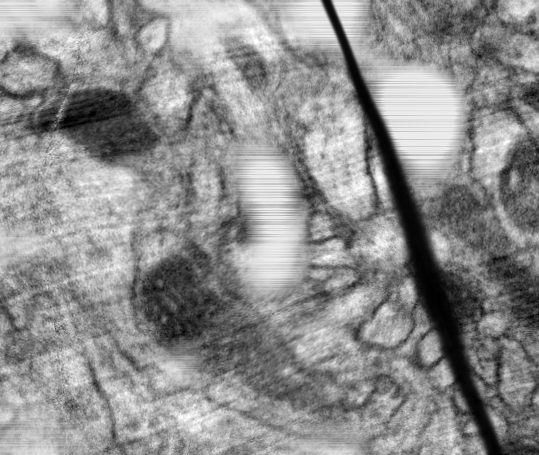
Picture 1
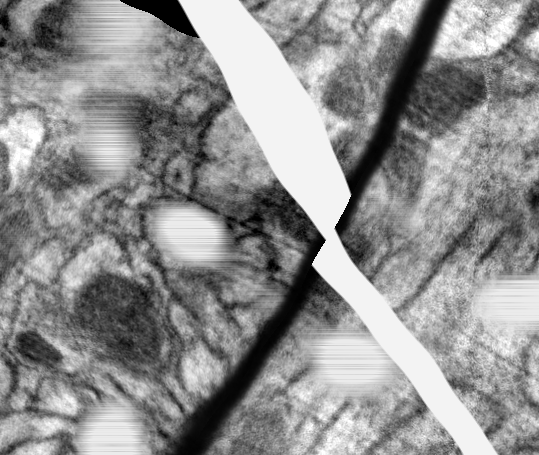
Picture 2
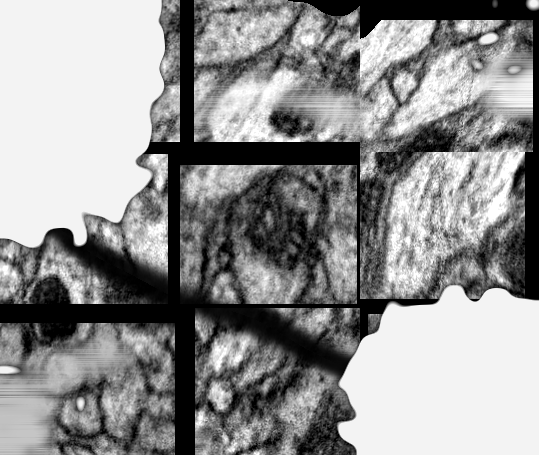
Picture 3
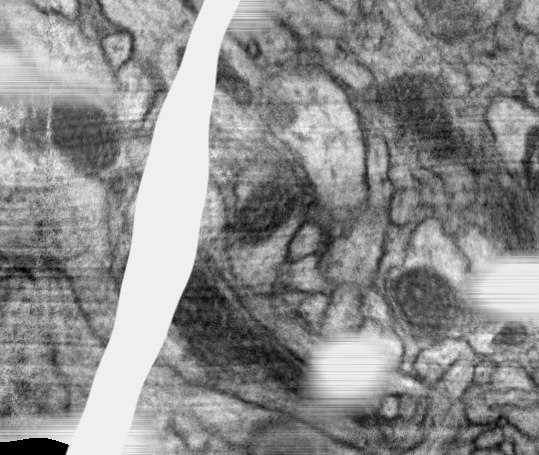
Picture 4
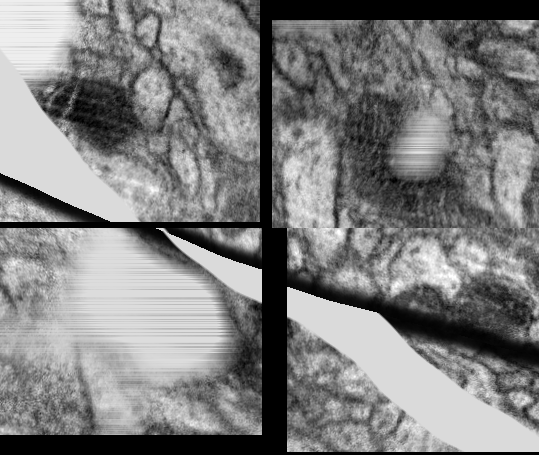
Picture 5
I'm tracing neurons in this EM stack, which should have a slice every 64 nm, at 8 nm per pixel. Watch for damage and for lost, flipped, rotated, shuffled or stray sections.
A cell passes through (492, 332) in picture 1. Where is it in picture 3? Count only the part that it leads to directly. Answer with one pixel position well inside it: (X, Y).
(2, 283)

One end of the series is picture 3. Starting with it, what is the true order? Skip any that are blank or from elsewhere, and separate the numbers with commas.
3, 2, 4, 1, 5

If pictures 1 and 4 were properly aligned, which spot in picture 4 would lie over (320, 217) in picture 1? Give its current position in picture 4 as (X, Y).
(305, 230)

